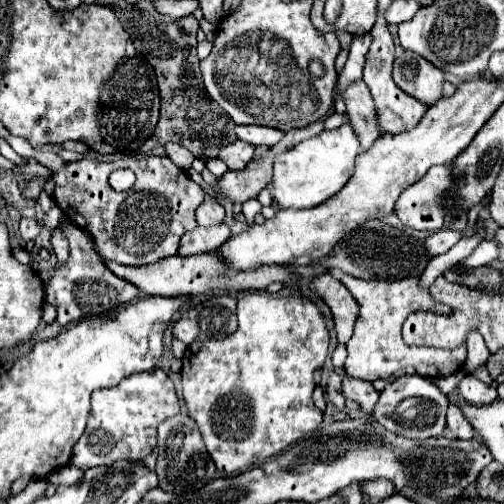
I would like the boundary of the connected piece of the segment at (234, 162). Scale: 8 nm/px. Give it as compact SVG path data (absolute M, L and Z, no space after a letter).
M236 139L232 145L224 145L220 149L220 155L218 155L226 165L228 169L244 169L252 157L254 157L254 147L250 147L248 143Z

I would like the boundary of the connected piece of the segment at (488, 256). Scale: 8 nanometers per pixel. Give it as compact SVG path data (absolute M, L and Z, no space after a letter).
M482 241L474 253L462 261L464 267L482 267L482 265L488 265L496 259L496 253L492 251L492 241Z

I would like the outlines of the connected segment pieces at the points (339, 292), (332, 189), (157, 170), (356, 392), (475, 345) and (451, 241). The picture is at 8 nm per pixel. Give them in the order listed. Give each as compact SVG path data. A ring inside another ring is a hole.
M330 273L314 277L308 287L330 307L338 343L348 343L348 339L352 337L354 323L358 319L358 303L350 295L350 291Z
M342 125L330 131L322 131L294 149L280 153L274 159L274 187L272 197L284 209L308 209L324 203L332 195L336 195L352 177L354 161L362 153L360 141L352 129L352 125Z
M168 157L124 159L112 163L80 159L64 163L52 177L56 181L56 191L52 195L64 217L94 237L102 257L120 265L138 267L176 255L182 235L196 227L194 211L204 201L202 187ZM122 167L136 173L136 183L132 189L118 193L108 185L108 177L114 169Z
M344 379L342 391L344 391L344 397L354 399L366 413L374 411L374 405L378 401L378 391L372 387L372 383L362 379Z
M474 331L474 333L468 335L468 357L466 357L466 361L462 363L462 369L460 369L460 371L472 375L478 367L482 367L482 365L486 363L488 357L490 357L490 351L486 349L484 339L480 337L480 333Z
M438 229L434 235L430 235L426 239L426 251L430 257L436 257L436 255L442 255L446 253L448 249L452 249L458 241L462 239L462 233L456 231L456 229Z

